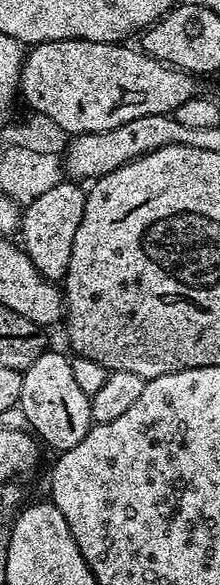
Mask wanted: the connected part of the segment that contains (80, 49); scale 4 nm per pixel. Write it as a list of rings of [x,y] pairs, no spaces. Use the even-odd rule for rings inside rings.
[[[69,38],[55,42],[39,42],[25,51],[22,59],[20,98],[31,106],[29,109],[33,113],[56,120],[68,136],[77,136],[120,128],[120,124],[128,124],[132,120],[153,114],[173,115],[174,110],[184,104],[184,100],[199,93],[198,82],[199,79],[195,75],[178,70],[175,66],[167,66],[166,63],[142,53],[141,49],[134,47],[133,50],[130,44]]]

